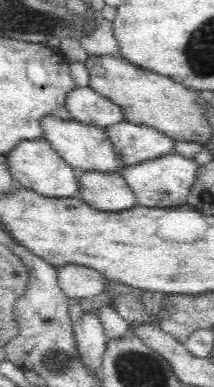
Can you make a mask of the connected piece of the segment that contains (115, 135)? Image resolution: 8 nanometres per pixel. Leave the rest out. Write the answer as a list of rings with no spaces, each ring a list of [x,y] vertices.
[[[124,120],[106,127],[105,132],[126,167],[138,166],[162,158],[162,155],[176,153],[174,139],[153,127],[139,126]]]

